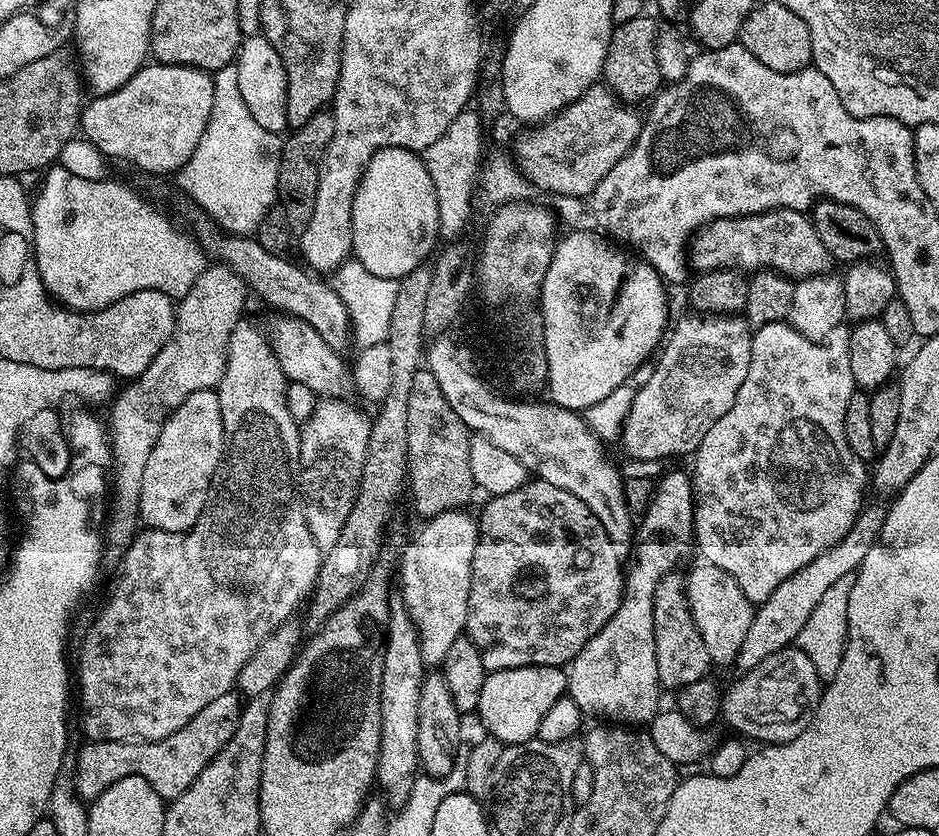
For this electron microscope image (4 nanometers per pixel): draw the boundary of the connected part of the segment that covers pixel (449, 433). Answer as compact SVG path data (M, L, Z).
M426 370L414 374L414 384L410 386L410 410L406 413L406 446L408 447L408 471L406 484L412 487L412 504L420 518L446 514L463 509L464 504L471 498L476 488L474 474L470 474L470 442L473 433L450 410L450 404L442 398L442 392L438 390L438 382L434 382L434 376Z

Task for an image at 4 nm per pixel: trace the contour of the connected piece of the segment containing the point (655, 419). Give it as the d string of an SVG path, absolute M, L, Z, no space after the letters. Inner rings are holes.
M691 314L692 316L684 316L671 329L670 335L663 341L662 347L659 349L658 355L655 357L654 363L651 365L652 373L644 380L644 385L639 389L635 389L632 405L628 411L628 416L624 420L623 429L618 437L619 443L624 443L624 452L628 455L629 461L634 460L658 460L667 461L667 456L688 456L691 457L698 445L702 442L702 438L706 438L706 434L710 430L710 426L714 426L714 422L718 422L718 418L722 418L722 414L726 414L726 410L730 410L730 406L734 406L734 398L738 398L738 390L742 386L742 382L746 382L746 370L750 370L750 346L752 345L753 329L747 320L740 314Z

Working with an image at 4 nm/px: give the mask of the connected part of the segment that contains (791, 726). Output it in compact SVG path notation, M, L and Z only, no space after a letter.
M789 646L778 650L778 654L762 658L758 666L747 669L741 676L744 677L722 696L722 720L736 731L733 733L771 746L790 742L806 730L820 704L822 681L818 670L814 670L814 662L806 658L801 648Z

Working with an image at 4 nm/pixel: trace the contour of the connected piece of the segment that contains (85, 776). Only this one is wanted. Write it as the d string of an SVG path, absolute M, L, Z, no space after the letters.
M230 691L222 694L222 698L214 698L210 706L202 706L202 710L198 710L198 714L182 726L182 730L174 730L174 734L161 740L97 740L85 743L85 748L76 756L76 795L85 802L91 802L114 786L114 782L137 776L146 778L165 802L177 800L190 782L202 774L214 754L230 742L230 734L234 734L234 726L238 726L241 707L241 697Z

